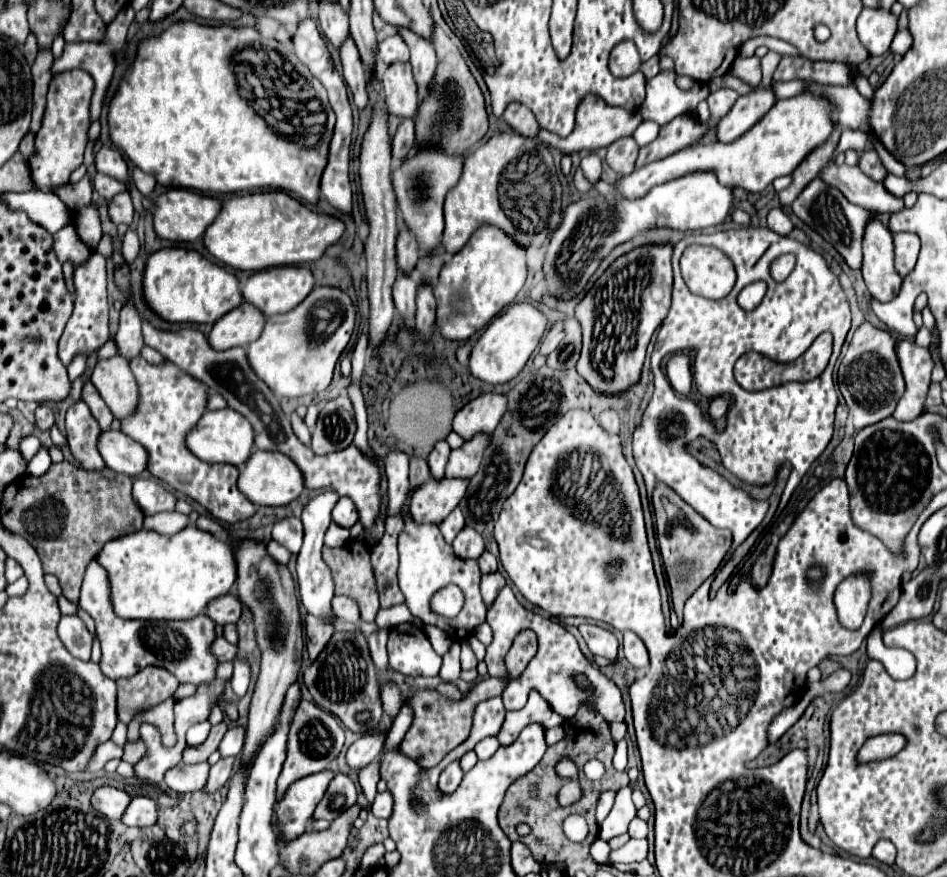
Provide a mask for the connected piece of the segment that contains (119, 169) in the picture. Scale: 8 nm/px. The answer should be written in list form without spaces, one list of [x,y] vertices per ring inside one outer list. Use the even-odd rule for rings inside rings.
[[[101,147],[97,157],[95,157],[95,167],[99,173],[109,175],[129,187],[129,173],[127,173],[127,163],[123,155],[117,149],[111,147]]]

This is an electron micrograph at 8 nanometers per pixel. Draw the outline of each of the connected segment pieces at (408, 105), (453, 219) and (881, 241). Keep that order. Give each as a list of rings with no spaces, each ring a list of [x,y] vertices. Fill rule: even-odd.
[[[391,63],[381,75],[385,105],[391,115],[413,117],[417,111],[417,85],[409,63]]]
[[[499,133],[493,135],[487,143],[483,143],[479,149],[475,149],[467,159],[463,167],[463,175],[459,183],[447,193],[445,199],[445,233],[443,233],[443,247],[449,255],[455,255],[477,231],[481,225],[497,225],[497,229],[505,231],[509,237],[513,237],[513,223],[503,213],[499,203],[499,179],[501,171],[513,161],[513,157],[521,157],[527,151],[527,139],[517,133]]]
[[[875,215],[865,225],[861,273],[869,293],[879,301],[891,301],[901,291],[903,279],[893,269],[893,235]]]

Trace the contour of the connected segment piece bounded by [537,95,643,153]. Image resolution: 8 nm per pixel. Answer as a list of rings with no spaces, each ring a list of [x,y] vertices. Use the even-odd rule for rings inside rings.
[[[597,95],[593,97],[587,97],[581,107],[577,109],[577,119],[575,119],[575,129],[569,137],[559,137],[559,135],[553,135],[551,131],[547,129],[539,129],[537,133],[537,139],[543,141],[543,143],[549,143],[551,147],[559,149],[561,153],[579,153],[581,149],[587,149],[587,151],[595,151],[599,147],[609,147],[615,139],[619,137],[631,136],[633,131],[643,121],[642,117],[637,111],[627,111],[621,107],[609,107],[605,105],[603,99],[599,99]]]

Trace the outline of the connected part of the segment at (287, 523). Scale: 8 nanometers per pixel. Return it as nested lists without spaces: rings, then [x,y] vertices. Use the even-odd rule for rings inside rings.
[[[283,519],[279,523],[273,525],[273,539],[277,539],[279,543],[283,543],[289,551],[297,553],[301,549],[303,543],[303,525],[301,519]]]

